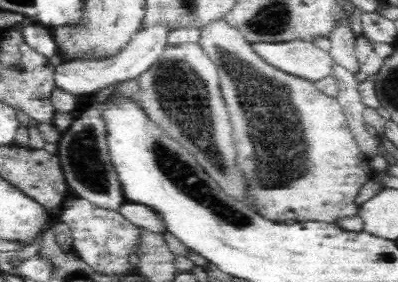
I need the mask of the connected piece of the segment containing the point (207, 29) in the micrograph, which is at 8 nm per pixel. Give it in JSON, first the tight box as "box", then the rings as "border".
{"box":[198,17,375,223],"border":[[[224,17],[206,22],[202,26],[198,42],[217,65],[223,97],[227,99],[227,107],[231,113],[240,164],[250,179],[252,195],[262,206],[262,217],[335,223],[341,216],[358,214],[358,207],[352,200],[375,174],[369,168],[369,159],[358,150],[339,101],[319,92],[312,82],[283,74],[265,64],[251,50],[245,37]]]}

